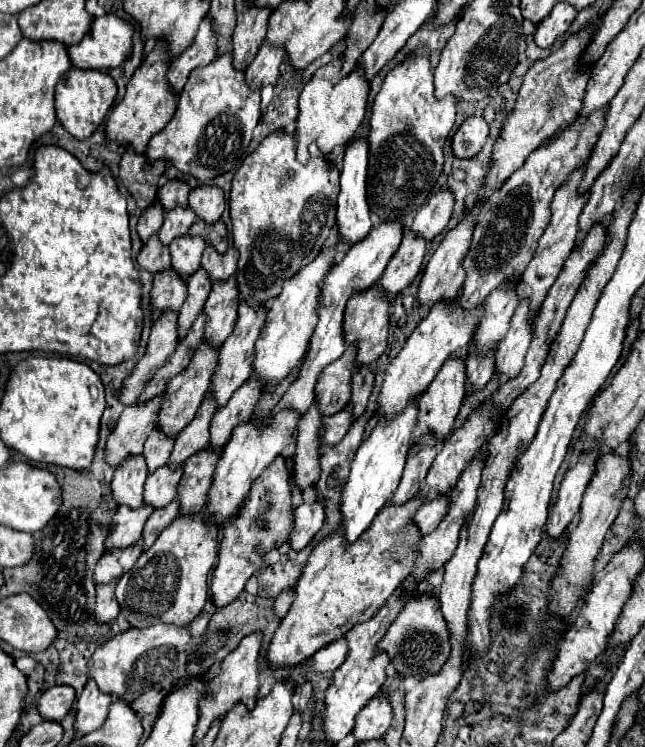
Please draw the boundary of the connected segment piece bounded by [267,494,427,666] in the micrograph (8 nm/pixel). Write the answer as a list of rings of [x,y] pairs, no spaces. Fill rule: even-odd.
[[[419,494],[415,500],[409,500],[399,508],[391,502],[385,504],[375,518],[375,524],[371,524],[351,548],[343,548],[343,532],[339,530],[313,548],[297,582],[295,602],[271,640],[267,658],[273,666],[291,666],[309,660],[319,648],[343,638],[355,624],[369,620],[379,606],[387,602],[387,598],[411,574],[419,556],[417,546],[423,534],[413,522],[413,516],[425,498],[427,496]]]

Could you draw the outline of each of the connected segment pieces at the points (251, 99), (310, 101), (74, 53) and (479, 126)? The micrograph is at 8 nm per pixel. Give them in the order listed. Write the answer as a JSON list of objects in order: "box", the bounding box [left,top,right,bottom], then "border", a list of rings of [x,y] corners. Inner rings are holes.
[{"box":[145,52,261,182],"border":[[[225,52],[211,64],[195,68],[179,94],[177,112],[167,122],[163,132],[155,134],[145,154],[149,162],[167,160],[181,172],[209,182],[223,172],[235,172],[247,148],[261,116],[261,88],[251,88],[245,80],[245,72],[233,66],[233,54]]]},{"box":[295,56,369,162],"border":[[[343,56],[333,58],[329,64],[321,66],[313,78],[305,84],[301,98],[299,98],[299,116],[297,116],[297,130],[295,136],[299,140],[297,158],[299,162],[307,162],[307,146],[317,142],[321,152],[331,152],[337,144],[347,144],[359,124],[365,120],[367,114],[367,98],[369,98],[369,80],[361,72],[361,66],[355,68],[351,74],[341,76],[339,66],[343,64]]]},{"box":[69,14,135,70],"border":[[[115,14],[95,18],[91,32],[77,44],[69,46],[69,58],[75,68],[111,70],[129,60],[133,50],[135,26]]]},{"box":[451,116,489,158],"border":[[[469,116],[455,132],[451,148],[455,158],[473,158],[481,152],[489,136],[489,124],[481,116]]]}]

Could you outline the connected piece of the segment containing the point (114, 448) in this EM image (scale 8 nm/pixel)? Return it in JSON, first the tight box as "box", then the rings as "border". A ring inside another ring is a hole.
{"box":[107,394,163,466],"border":[[[163,394],[137,402],[131,406],[125,406],[123,414],[117,420],[115,430],[109,434],[107,440],[107,462],[119,466],[123,458],[129,454],[141,454],[143,444],[149,436],[149,432],[157,426],[159,408],[163,404]]]}

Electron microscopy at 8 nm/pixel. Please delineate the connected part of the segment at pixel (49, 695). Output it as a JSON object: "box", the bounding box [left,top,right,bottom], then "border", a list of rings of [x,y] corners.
{"box":[37,686,75,720],"border":[[[53,686],[49,688],[37,704],[37,710],[45,720],[63,720],[75,702],[73,686]]]}

